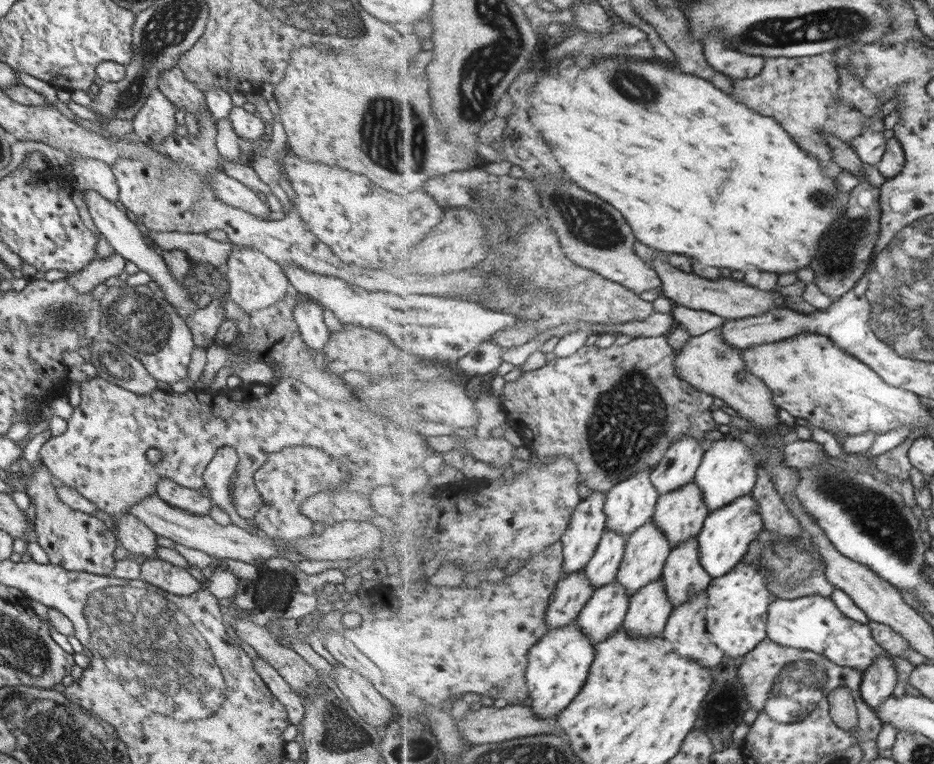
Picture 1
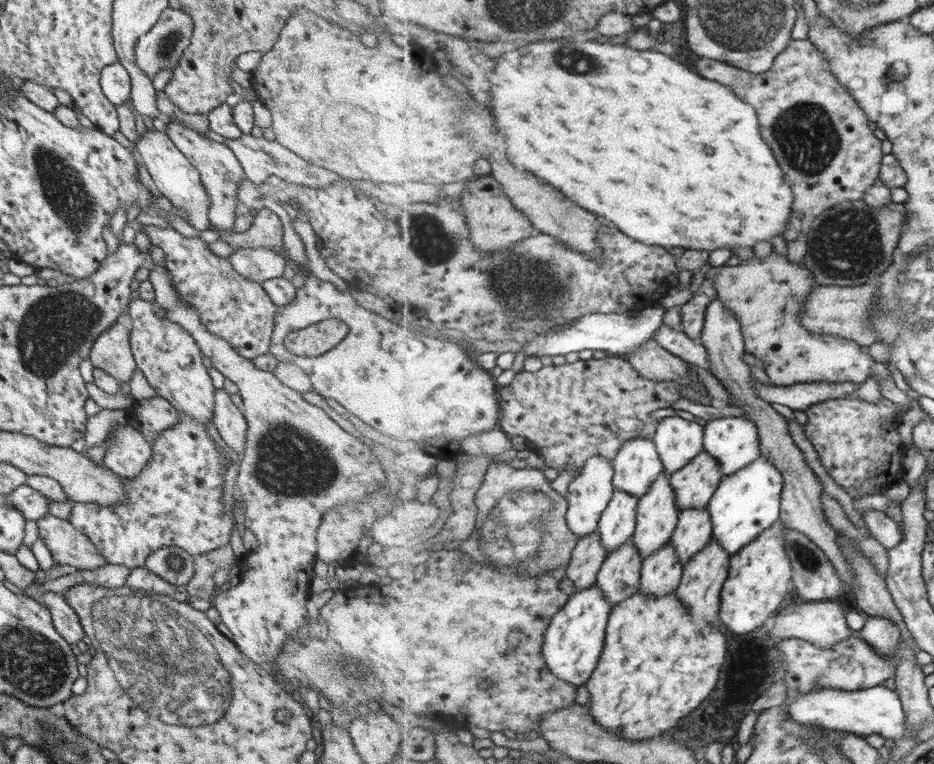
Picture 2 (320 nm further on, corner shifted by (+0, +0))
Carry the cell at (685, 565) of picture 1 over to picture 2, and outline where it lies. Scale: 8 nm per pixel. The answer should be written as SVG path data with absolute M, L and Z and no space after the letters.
M687 509L680 511L680 521L673 533L672 543L681 562L686 563L707 548L713 536L714 524L710 512L707 509Z

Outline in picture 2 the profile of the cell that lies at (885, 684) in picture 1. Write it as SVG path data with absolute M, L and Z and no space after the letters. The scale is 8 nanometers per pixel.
M870 616L860 630L859 636L865 642L869 642L882 655L891 656L899 651L901 630L893 620L889 621L887 618Z

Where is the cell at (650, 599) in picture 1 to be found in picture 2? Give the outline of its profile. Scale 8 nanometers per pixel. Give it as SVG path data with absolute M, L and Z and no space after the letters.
M672 540L657 553L644 559L640 590L646 595L661 598L675 593L684 576L684 563Z

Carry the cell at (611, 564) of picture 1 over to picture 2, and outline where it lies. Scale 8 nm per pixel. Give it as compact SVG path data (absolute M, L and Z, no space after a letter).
M615 490L597 530L609 553L621 548L633 538L636 532L639 499L638 496Z

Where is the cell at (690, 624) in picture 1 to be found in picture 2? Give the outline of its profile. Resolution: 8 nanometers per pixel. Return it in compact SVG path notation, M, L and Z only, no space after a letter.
M715 536L708 542L707 548L697 553L691 561L684 563L684 576L676 593L687 602L687 606L697 618L711 622L711 624L719 624L721 590L724 589L724 583L728 580L731 565L732 556L724 549L724 546L721 546Z

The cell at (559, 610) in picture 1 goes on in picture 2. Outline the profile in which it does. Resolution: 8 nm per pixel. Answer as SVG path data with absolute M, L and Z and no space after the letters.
M598 532L580 538L567 568L566 576L574 583L576 591L591 589L605 564L609 551Z

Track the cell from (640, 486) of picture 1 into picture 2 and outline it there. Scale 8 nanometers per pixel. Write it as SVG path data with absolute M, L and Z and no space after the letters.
M637 437L627 441L612 463L616 470L613 479L615 490L639 498L644 497L665 472L664 462L653 438Z

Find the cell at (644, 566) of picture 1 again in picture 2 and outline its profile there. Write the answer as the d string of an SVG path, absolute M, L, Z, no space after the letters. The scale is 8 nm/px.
M663 472L647 494L639 499L633 542L644 559L672 540L680 521L680 511L670 476Z

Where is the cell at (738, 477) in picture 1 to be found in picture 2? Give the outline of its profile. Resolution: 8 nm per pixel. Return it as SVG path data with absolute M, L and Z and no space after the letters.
M718 417L704 429L704 450L721 463L725 477L751 465L762 452L760 430L747 417Z

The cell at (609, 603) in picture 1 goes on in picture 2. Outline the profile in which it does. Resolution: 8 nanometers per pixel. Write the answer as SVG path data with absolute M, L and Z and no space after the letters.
M633 538L609 553L598 574L597 585L612 606L619 606L640 591L644 558Z

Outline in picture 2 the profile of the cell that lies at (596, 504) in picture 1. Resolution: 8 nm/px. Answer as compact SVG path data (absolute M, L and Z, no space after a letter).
M596 456L587 461L579 476L569 484L565 495L569 503L566 519L569 528L579 538L587 537L588 534L599 530L602 514L615 494L613 484L615 473L614 464L607 457Z

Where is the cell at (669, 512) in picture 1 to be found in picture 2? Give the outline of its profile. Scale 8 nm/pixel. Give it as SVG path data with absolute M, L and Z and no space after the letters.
M704 450L684 469L670 476L672 487L676 491L677 506L681 511L707 509L724 477L721 463Z

